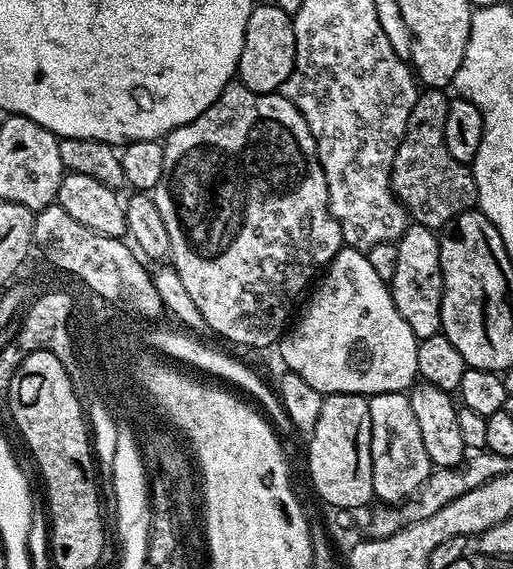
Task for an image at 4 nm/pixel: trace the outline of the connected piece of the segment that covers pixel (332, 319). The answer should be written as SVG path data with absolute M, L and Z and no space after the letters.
M348 248L340 250L329 261L308 298L309 303L306 304L301 319L298 322L296 319L292 323L291 329L279 342L281 358L285 361L284 369L288 373L303 376L303 380L307 380L311 388L324 395L372 396L383 392L403 392L414 385L418 379L419 339L408 327L407 320L399 315L399 310L394 306L390 287L383 280L379 280L375 268L371 268L371 260L366 251Z

